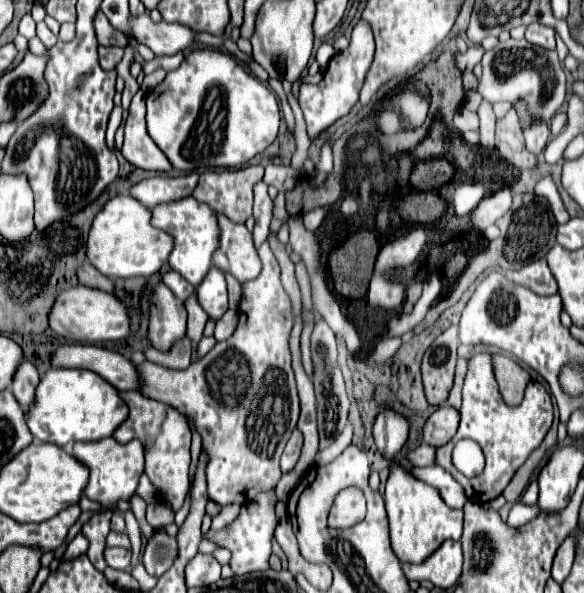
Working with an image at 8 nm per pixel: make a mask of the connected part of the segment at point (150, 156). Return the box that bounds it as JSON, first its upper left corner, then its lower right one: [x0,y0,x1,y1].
[122,89,172,171]

